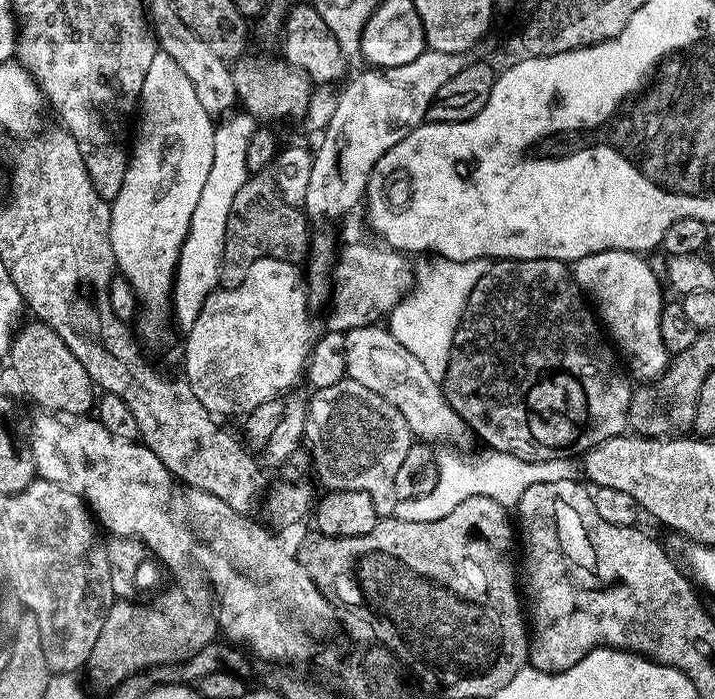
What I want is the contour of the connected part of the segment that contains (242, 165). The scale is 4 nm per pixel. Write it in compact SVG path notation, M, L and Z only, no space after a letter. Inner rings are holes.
M225 115L214 134L214 160L210 162L210 172L206 174L198 204L194 206L190 230L180 251L179 266L173 280L172 316L175 325L177 322L184 332L193 328L206 298L219 287L230 206L234 206L234 197L238 195L238 190L242 190L250 175L246 166L246 146L250 146L250 138L256 132L258 121L255 116L236 115Z

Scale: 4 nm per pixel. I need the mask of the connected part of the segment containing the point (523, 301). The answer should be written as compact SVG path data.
M496 260L489 267L488 273L478 282L478 286L470 290L466 310L454 334L450 362L446 366L446 374L442 377L442 387L444 397L448 399L452 409L464 419L465 424L475 435L477 432L488 443L485 445L491 451L514 454L523 460L559 462L559 460L566 459L567 456L583 457L584 453L594 446L615 436L625 435L634 384L626 375L625 369L618 363L617 353L613 345L606 339L597 313L592 308L588 309L586 301L589 304L573 276L573 269L563 260Z

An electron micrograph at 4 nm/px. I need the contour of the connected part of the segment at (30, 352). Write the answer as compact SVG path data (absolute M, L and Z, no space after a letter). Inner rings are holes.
M29 319L29 324L19 329L12 337L10 361L12 372L24 392L40 410L47 410L65 416L82 416L94 408L94 385L86 366L70 354L70 346L50 330L41 320ZM24 328L24 329L23 329Z

